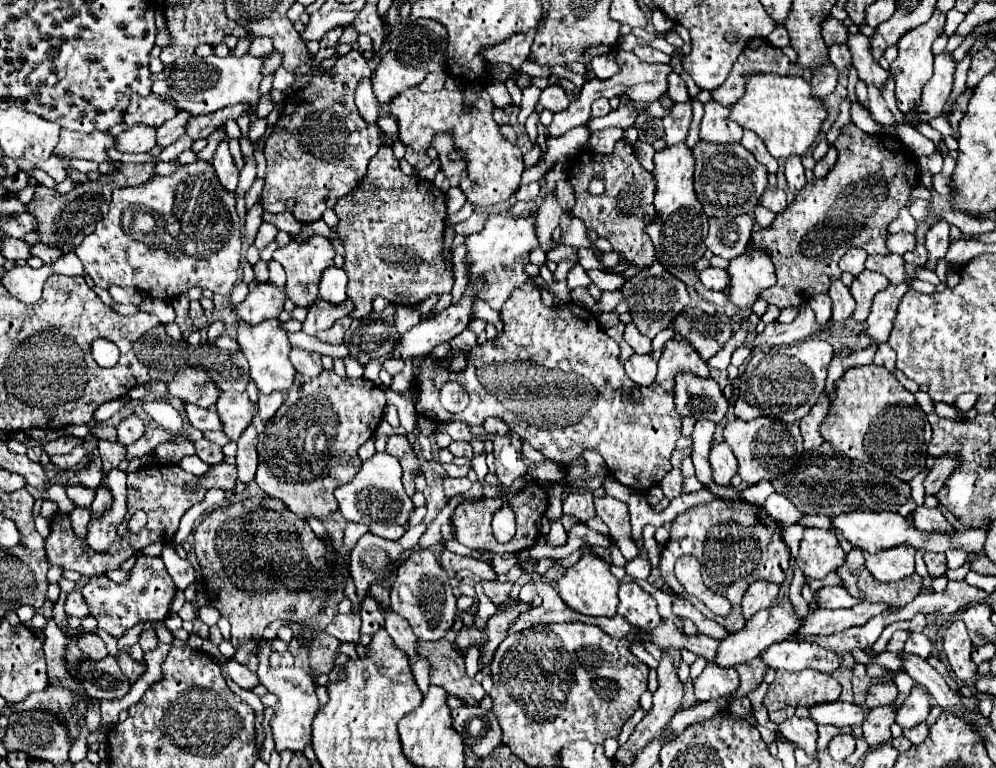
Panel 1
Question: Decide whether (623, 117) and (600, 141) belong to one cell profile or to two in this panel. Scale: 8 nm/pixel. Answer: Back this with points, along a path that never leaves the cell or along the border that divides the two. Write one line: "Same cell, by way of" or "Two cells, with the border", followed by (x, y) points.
Two cells, with the border (590, 134), (593, 134), (595, 131), (600, 131), (609, 127), (618, 127), (624, 130)

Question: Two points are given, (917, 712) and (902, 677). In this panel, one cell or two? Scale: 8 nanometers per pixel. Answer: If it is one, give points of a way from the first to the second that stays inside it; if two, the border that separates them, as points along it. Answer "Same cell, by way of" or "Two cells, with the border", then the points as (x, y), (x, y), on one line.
Two cells, with the border (898, 711), (901, 705), (903, 705), (903, 701), (911, 695), (911, 689), (915, 686)

